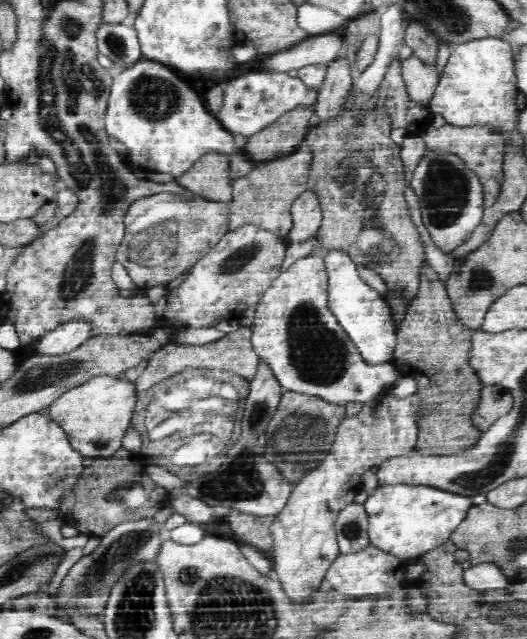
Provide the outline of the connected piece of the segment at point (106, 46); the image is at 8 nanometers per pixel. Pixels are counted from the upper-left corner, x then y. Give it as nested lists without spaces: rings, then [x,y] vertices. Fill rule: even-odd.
[[[102,23],[97,27],[97,50],[114,64],[127,67],[143,59],[137,31],[132,24]]]

